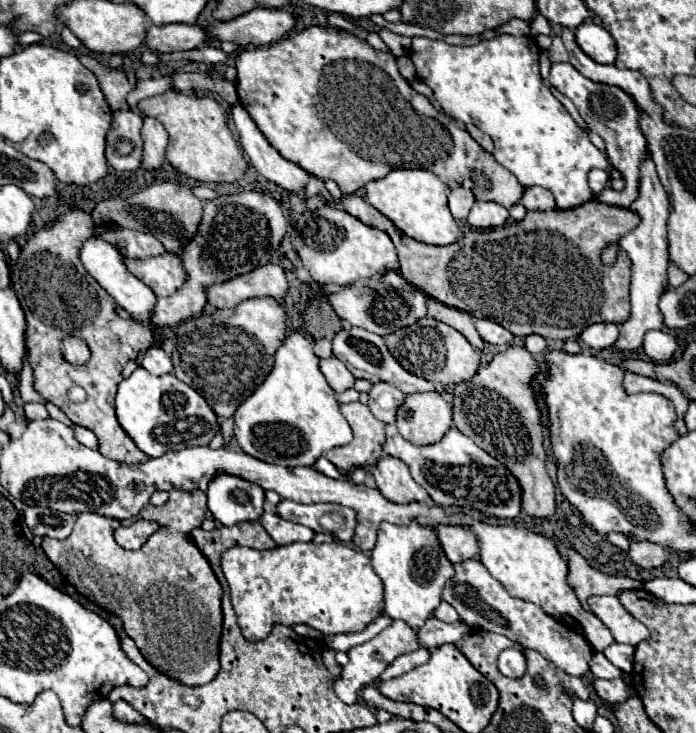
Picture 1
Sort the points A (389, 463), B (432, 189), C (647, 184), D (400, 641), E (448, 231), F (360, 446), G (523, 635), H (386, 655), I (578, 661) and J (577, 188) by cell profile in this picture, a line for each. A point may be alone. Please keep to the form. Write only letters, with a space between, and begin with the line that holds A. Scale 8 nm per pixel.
A
B E
C
D H
F
G I
J

